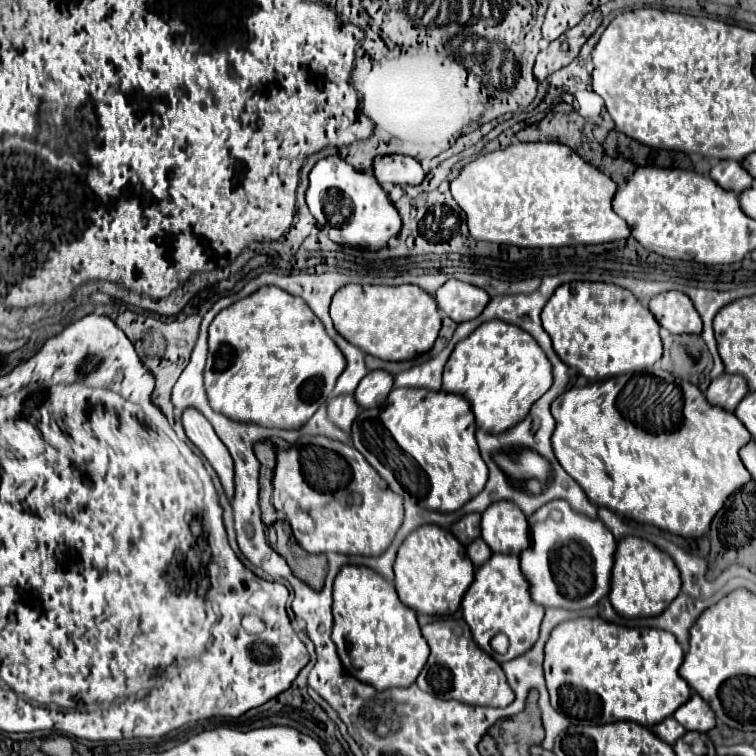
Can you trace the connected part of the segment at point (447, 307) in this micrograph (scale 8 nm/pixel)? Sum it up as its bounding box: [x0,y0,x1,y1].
[436,280,490,324]

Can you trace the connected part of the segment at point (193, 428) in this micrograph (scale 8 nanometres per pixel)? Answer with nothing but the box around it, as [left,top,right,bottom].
[182,410,234,500]

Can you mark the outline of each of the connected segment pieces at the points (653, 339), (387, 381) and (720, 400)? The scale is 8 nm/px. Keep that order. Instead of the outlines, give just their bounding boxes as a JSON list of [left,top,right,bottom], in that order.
[[542,282,662,382],[354,370,394,408],[706,374,748,412]]

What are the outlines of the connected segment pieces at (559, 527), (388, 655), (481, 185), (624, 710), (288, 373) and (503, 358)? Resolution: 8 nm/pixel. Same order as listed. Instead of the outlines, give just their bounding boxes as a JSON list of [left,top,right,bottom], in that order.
[[520,500,616,610],[332,566,430,690],[450,142,630,248],[544,618,690,728],[204,286,346,430],[442,320,552,434]]

